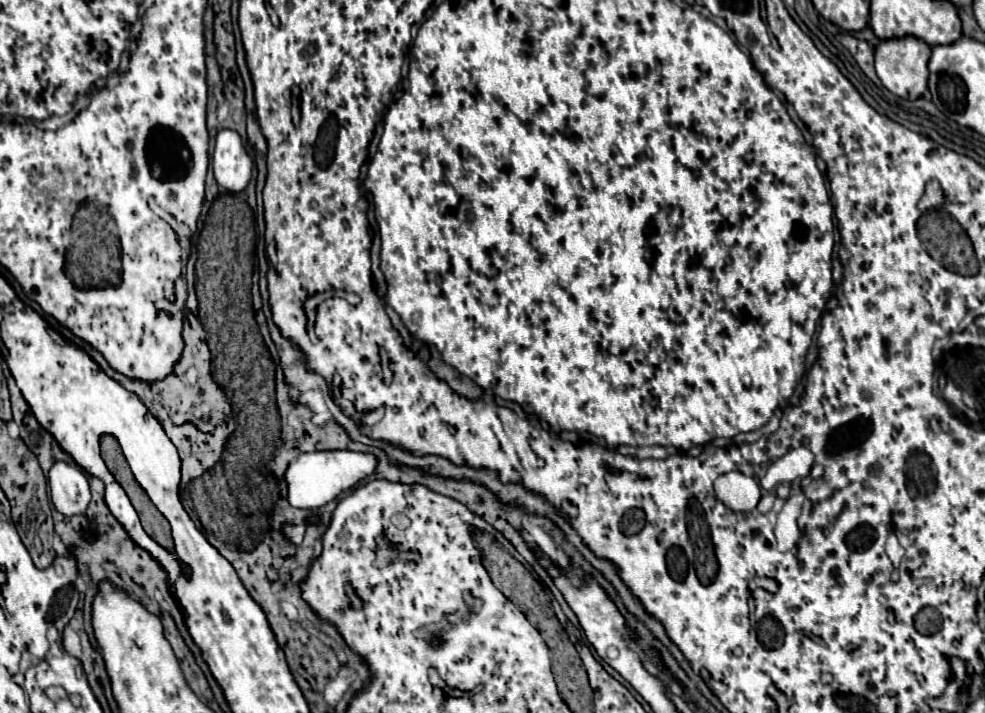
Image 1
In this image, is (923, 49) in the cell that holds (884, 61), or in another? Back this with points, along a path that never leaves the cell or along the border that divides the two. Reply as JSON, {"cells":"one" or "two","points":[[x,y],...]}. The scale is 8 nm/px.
{"cells":"one","points":[[911,52]]}

